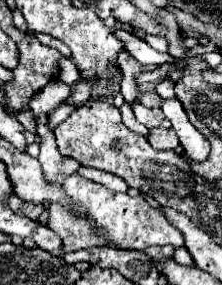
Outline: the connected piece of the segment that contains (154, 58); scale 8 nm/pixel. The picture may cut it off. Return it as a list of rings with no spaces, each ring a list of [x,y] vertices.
[[[118,29],[117,37],[125,43],[125,50],[131,51],[131,56],[143,65],[172,63],[176,67],[185,67],[185,61],[177,61],[168,53],[160,53],[149,46],[145,41],[123,29]]]

